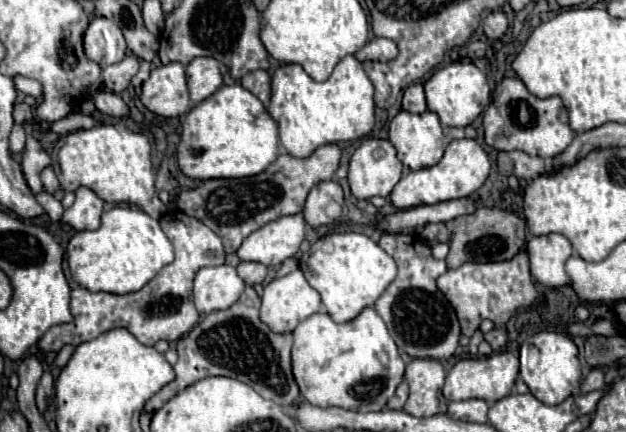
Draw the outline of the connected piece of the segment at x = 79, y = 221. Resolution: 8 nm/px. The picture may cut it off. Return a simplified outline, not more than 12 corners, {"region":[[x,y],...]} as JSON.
{"region":[[78,187],[62,221],[76,231],[98,229],[104,201]]}

